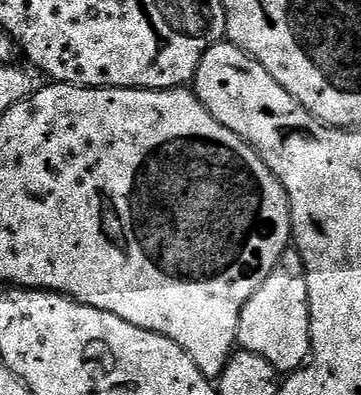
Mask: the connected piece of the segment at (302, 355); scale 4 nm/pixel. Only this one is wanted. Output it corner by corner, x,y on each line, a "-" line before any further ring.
290,250
271,270
267,282
251,297
241,313
238,345
244,351
257,354
279,374
292,374
310,359
309,350
309,291
301,255

